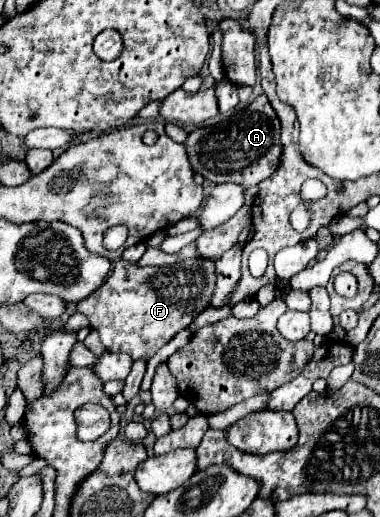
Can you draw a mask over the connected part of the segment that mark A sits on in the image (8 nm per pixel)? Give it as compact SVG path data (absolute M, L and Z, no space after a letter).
M266 95L254 99L248 107L214 127L200 127L184 141L194 173L200 173L212 183L236 183L250 189L276 171L280 159L280 121L268 103Z

